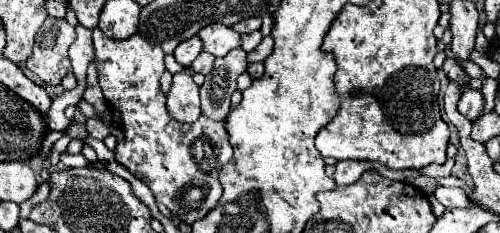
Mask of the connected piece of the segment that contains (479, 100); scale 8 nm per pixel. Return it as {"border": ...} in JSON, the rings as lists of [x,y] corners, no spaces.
{"border":[[[465,89],[458,102],[459,113],[474,121],[481,114],[481,109],[483,109],[483,95],[481,95],[481,91]]]}

